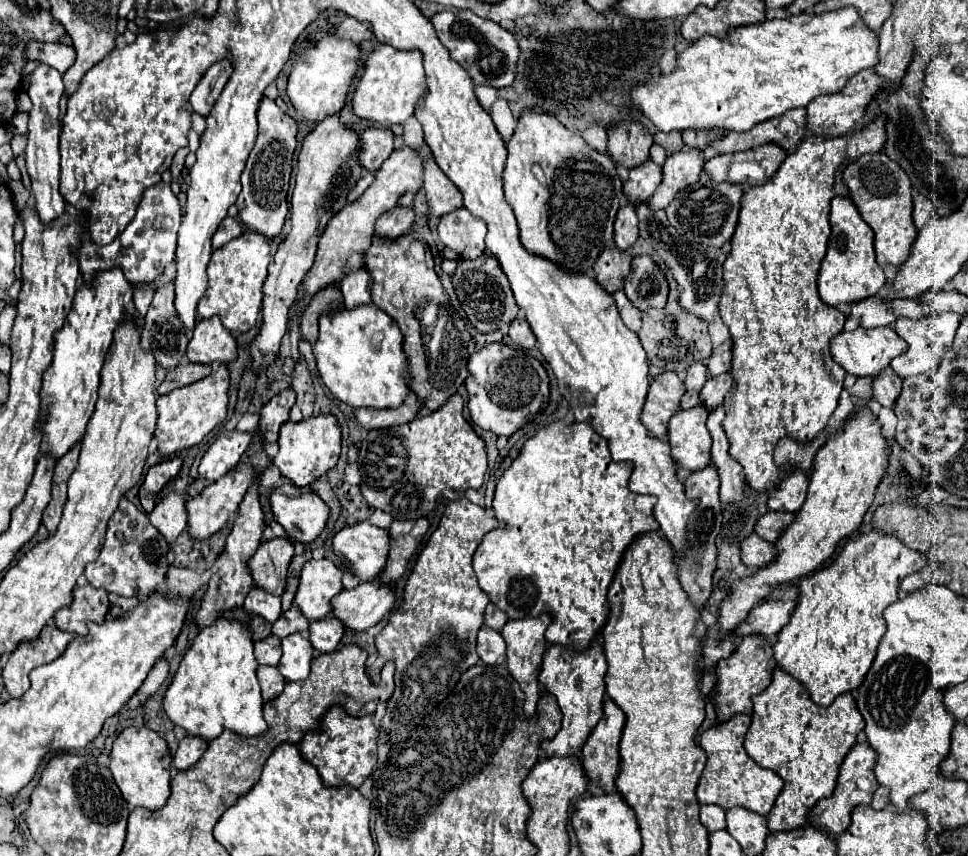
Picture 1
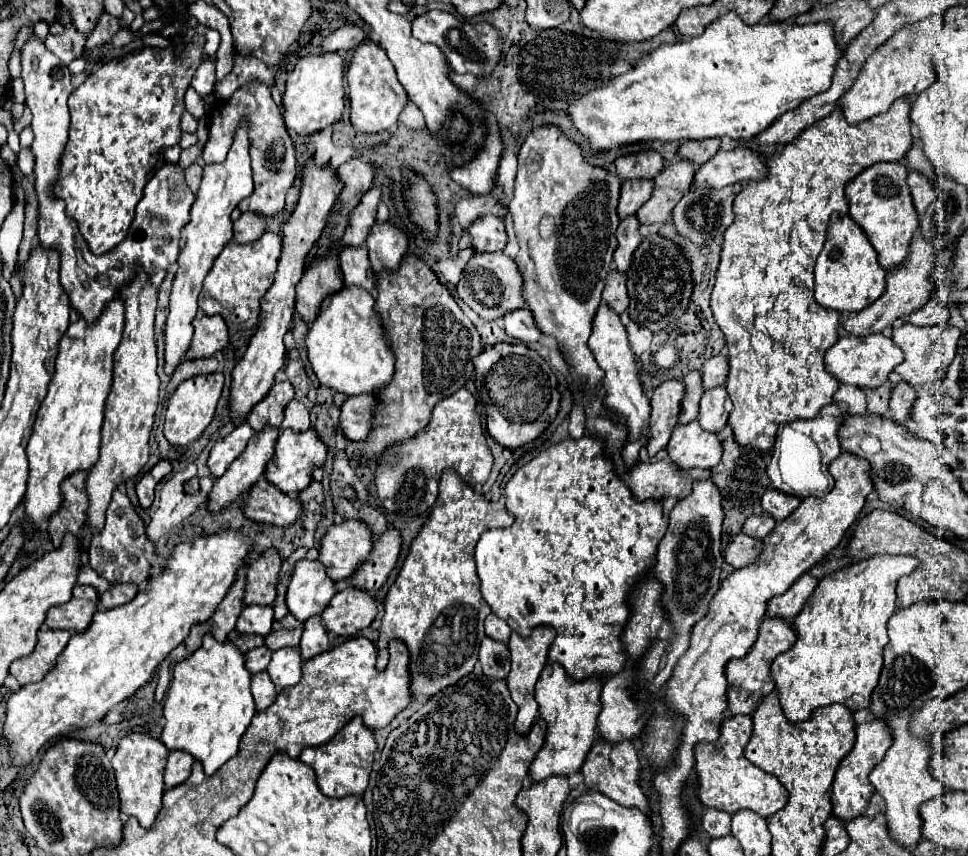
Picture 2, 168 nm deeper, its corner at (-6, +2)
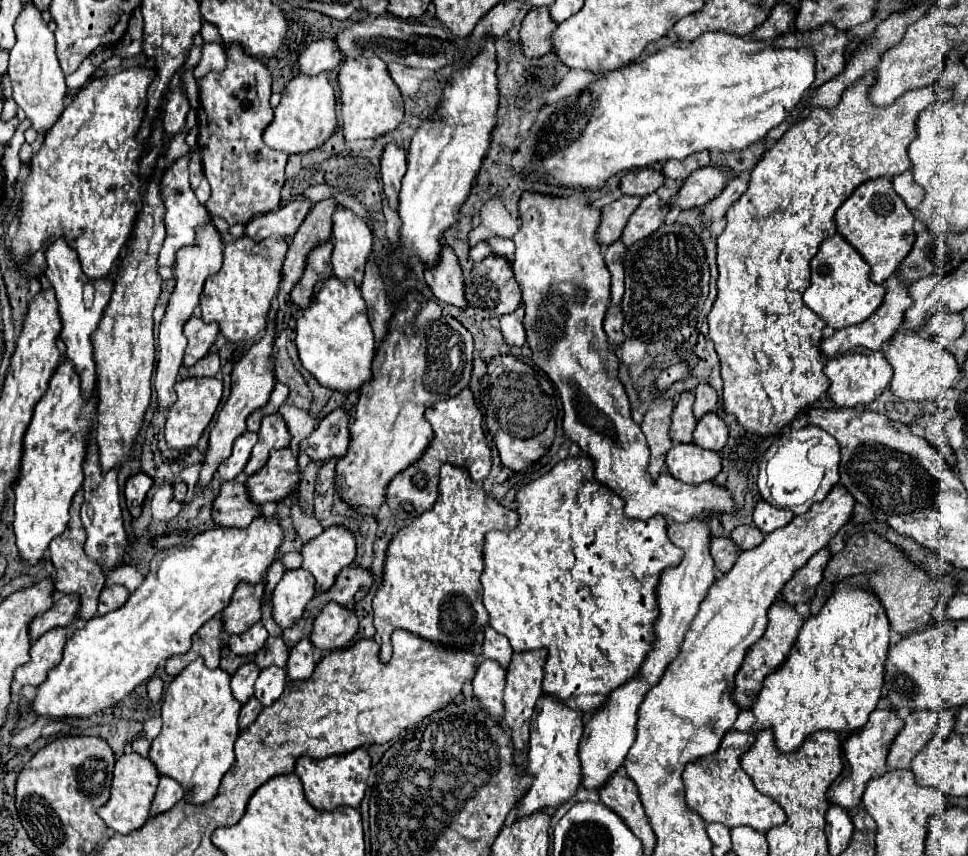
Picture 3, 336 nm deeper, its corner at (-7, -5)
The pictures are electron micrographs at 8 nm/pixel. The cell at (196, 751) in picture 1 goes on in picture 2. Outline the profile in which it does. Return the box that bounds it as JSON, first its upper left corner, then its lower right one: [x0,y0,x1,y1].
[164,751,196,789]

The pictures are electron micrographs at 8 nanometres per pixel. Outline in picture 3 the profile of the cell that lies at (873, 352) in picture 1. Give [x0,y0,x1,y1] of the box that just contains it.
[823,350,891,408]

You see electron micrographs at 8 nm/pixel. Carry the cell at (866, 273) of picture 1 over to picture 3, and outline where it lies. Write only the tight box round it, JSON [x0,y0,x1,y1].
[803,234,885,330]

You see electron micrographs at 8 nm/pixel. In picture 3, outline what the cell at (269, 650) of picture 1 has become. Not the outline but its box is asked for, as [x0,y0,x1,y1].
[231,662,259,704]

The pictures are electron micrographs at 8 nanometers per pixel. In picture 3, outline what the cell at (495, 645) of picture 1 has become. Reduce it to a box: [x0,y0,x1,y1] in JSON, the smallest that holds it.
[473,660,505,724]

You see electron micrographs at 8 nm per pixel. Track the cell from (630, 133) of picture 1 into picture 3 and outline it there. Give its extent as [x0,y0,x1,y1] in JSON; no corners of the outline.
[621,170,665,196]

